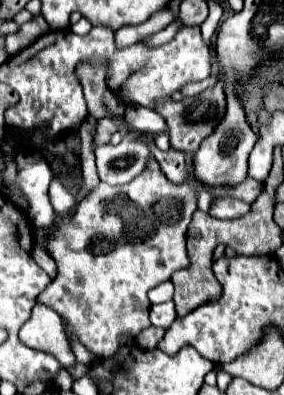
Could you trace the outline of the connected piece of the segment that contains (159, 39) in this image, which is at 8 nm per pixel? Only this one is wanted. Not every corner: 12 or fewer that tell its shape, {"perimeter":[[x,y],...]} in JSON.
{"perimeter":[[176,18],[164,30],[142,42],[155,48],[172,40],[184,24]]}

